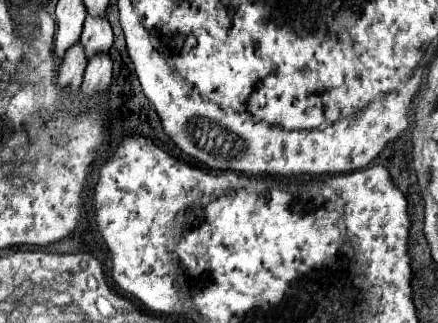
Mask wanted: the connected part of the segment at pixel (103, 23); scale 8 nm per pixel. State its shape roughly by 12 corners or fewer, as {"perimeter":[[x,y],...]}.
{"perimeter":[[86,16],[80,42],[86,56],[108,52],[112,26],[106,16]]}

